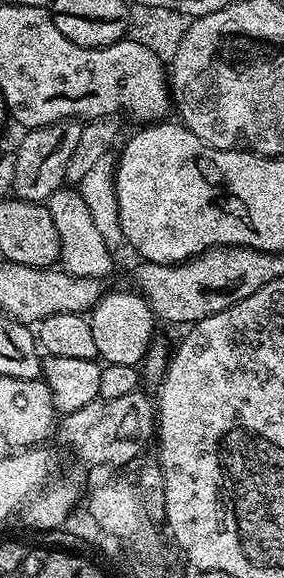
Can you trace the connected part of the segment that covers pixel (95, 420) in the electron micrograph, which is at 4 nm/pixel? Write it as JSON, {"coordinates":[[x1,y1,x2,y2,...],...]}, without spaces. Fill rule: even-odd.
{"coordinates":[[136,391,118,399,85,403,85,407,66,414,62,418,61,429,62,425,68,447,75,449,81,460,91,465,112,465,119,469,129,464,146,447,150,437,152,440,157,427,157,411,152,398,150,401,143,391]]}

